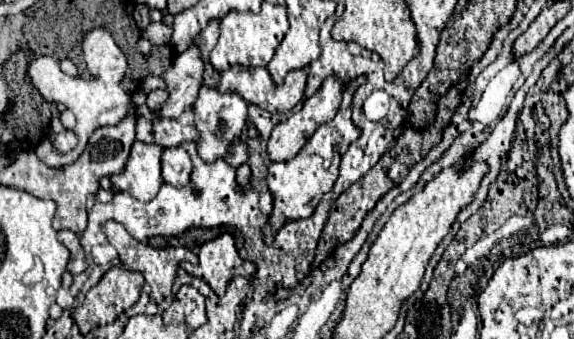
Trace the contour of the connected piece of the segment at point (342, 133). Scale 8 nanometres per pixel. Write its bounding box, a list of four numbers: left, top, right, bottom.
[263,80,361,244]

